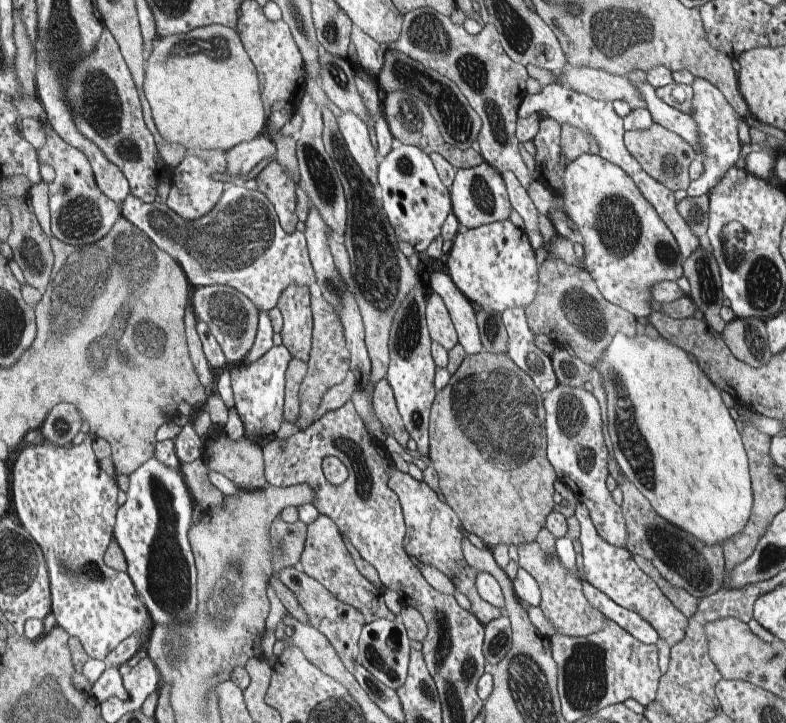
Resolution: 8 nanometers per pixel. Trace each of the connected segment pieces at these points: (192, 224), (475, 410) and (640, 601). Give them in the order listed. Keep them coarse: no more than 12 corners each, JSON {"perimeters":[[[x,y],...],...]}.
{"perimeters":[[[227,184],[184,220],[133,194],[124,218],[184,269],[259,310],[317,282],[305,233]],[[508,354],[433,403],[442,496],[491,550],[554,510],[545,398]],[[578,502],[586,580],[637,612],[670,646],[686,616],[604,540]]]}

